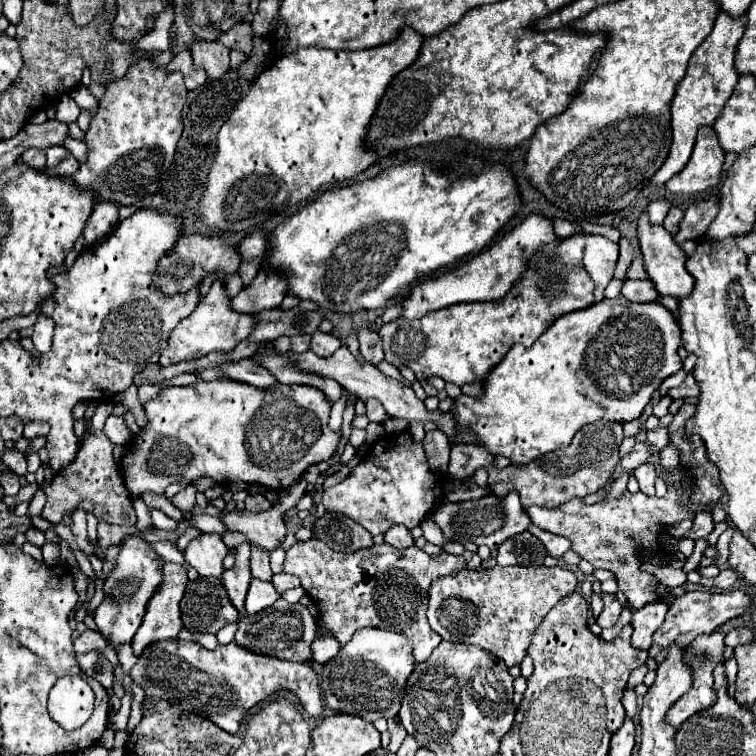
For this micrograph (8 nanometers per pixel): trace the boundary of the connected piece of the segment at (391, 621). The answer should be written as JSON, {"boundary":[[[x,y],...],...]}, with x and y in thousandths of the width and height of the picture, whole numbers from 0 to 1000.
{"boundary":[[[411,712],[406,717],[390,717],[380,728],[374,757],[393,762],[401,780],[417,796],[425,820],[417,839],[419,844],[440,841],[448,854],[456,854],[472,833],[499,828],[541,841],[549,873],[562,876],[583,849],[583,841],[573,836],[562,815],[567,772],[578,767],[578,762],[604,759],[615,746],[612,735],[589,730],[570,735],[552,722],[520,725],[515,720],[501,720],[462,733],[443,730],[425,714]]]}

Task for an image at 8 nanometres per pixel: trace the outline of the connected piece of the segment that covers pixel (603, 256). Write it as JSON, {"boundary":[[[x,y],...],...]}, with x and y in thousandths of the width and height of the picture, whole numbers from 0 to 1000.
{"boundary":[[[758,310],[753,315],[718,323],[697,347],[697,354],[684,370],[684,378],[679,376],[679,381],[663,397],[599,402],[578,413],[565,413],[557,423],[541,426],[541,423],[525,421],[515,429],[507,429],[501,434],[501,444],[507,450],[509,476],[522,487],[528,484],[544,487],[552,503],[581,497],[589,505],[599,505],[604,511],[642,505],[649,487],[665,476],[665,471],[673,466],[679,455],[687,452],[692,458],[702,458],[739,418],[761,410],[771,410],[798,397],[798,384],[811,368],[816,339],[819,339],[819,328],[813,320],[798,312],[784,312],[784,310]]]}

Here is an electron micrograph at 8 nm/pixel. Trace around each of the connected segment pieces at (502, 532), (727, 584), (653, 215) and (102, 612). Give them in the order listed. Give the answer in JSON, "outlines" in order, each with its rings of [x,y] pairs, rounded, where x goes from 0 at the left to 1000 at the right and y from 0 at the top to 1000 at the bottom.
{"outlines":[[[[647,653],[642,659],[620,661],[620,664],[594,664],[583,659],[583,664],[581,667],[575,664],[575,669],[567,675],[567,685],[583,698],[591,714],[626,717],[631,722],[642,720],[649,728],[657,728],[668,712],[694,704],[697,696],[702,693],[702,688],[694,683],[694,675],[689,672],[689,664],[684,661],[684,653],[673,653],[668,659],[657,659]]],[[[956,751],[951,757],[951,762],[946,762],[946,765],[927,765],[925,772],[938,778],[938,780],[962,780],[962,778],[967,778],[967,772],[972,767],[975,767],[975,757],[970,757],[967,751]]],[[[864,265],[856,275],[856,283],[858,283],[858,291],[864,291],[864,296],[877,296],[877,288],[882,283],[882,278],[888,275],[888,270],[882,265]]],[[[173,709],[168,717],[163,717],[155,746],[147,754],[147,759],[136,775],[139,794],[126,810],[126,825],[131,828],[131,836],[136,839],[136,844],[144,852],[149,852],[149,854],[173,852],[173,847],[192,815],[194,796],[208,783],[213,770],[216,770],[216,741],[202,728],[202,722],[194,720],[184,709]]]]}

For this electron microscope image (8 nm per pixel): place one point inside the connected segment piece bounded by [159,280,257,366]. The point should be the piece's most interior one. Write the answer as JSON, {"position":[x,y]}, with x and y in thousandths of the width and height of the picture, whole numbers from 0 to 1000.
{"position":[282,430]}

